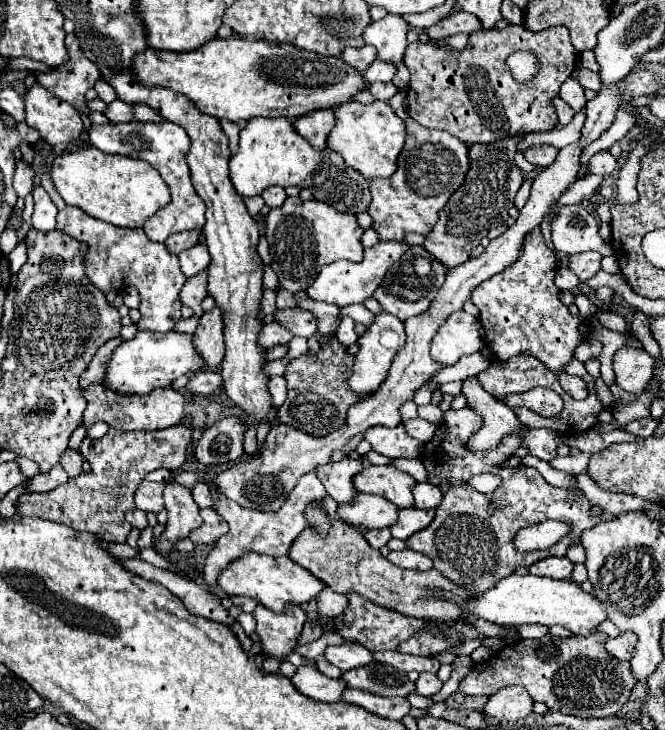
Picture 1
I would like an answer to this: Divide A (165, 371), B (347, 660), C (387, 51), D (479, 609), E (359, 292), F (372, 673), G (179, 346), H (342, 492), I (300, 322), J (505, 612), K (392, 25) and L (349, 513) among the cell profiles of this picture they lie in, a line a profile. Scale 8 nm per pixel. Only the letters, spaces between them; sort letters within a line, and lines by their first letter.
A G
B
C K
D J
E
F
H
I
L

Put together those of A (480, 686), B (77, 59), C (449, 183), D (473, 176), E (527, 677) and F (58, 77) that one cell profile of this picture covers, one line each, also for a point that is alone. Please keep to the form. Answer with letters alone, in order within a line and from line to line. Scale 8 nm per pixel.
A E
B F
C
D

